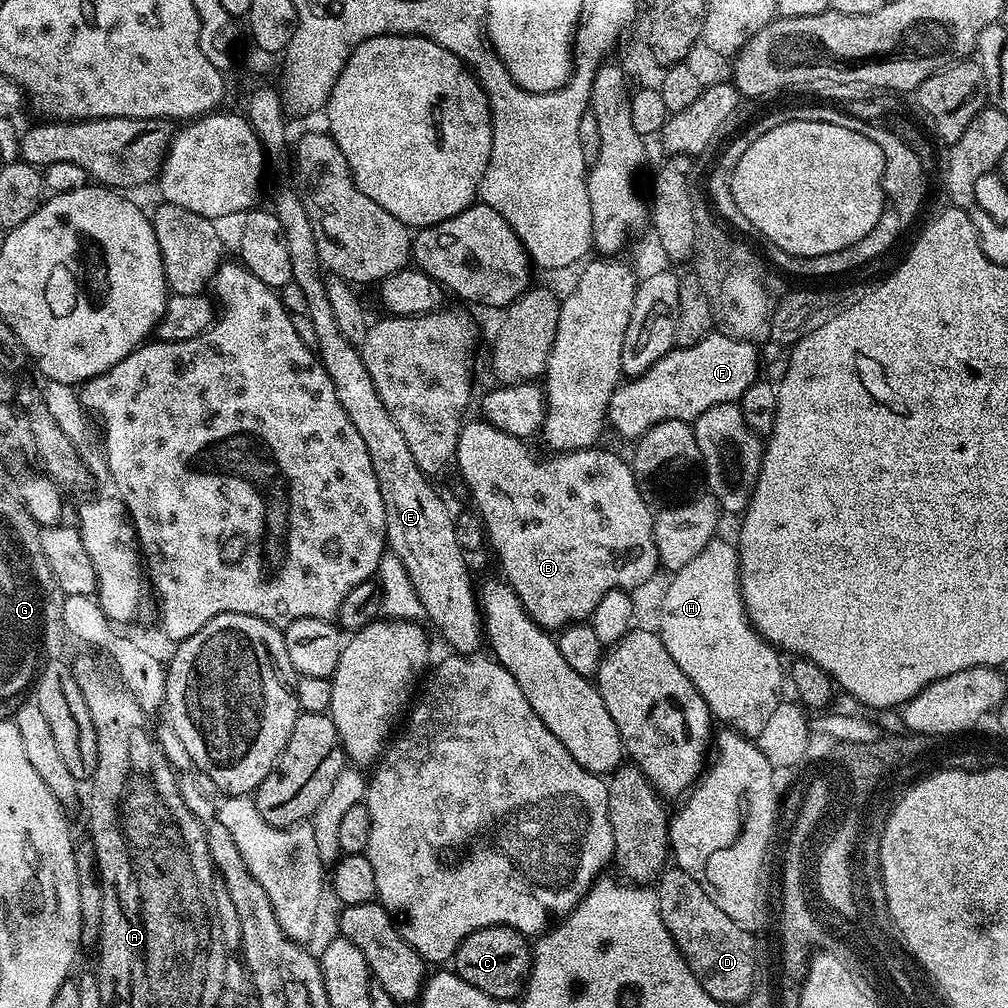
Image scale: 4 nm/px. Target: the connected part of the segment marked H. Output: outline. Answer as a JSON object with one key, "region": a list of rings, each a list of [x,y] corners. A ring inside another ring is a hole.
{"region":[[[713,538],[686,566],[673,573],[664,591],[657,635],[667,653],[694,687],[702,694],[713,717],[724,721],[749,739],[759,739],[767,720],[782,702],[782,684],[786,672],[782,670],[781,653],[751,624],[745,610],[740,588],[739,549],[721,538]]]}

